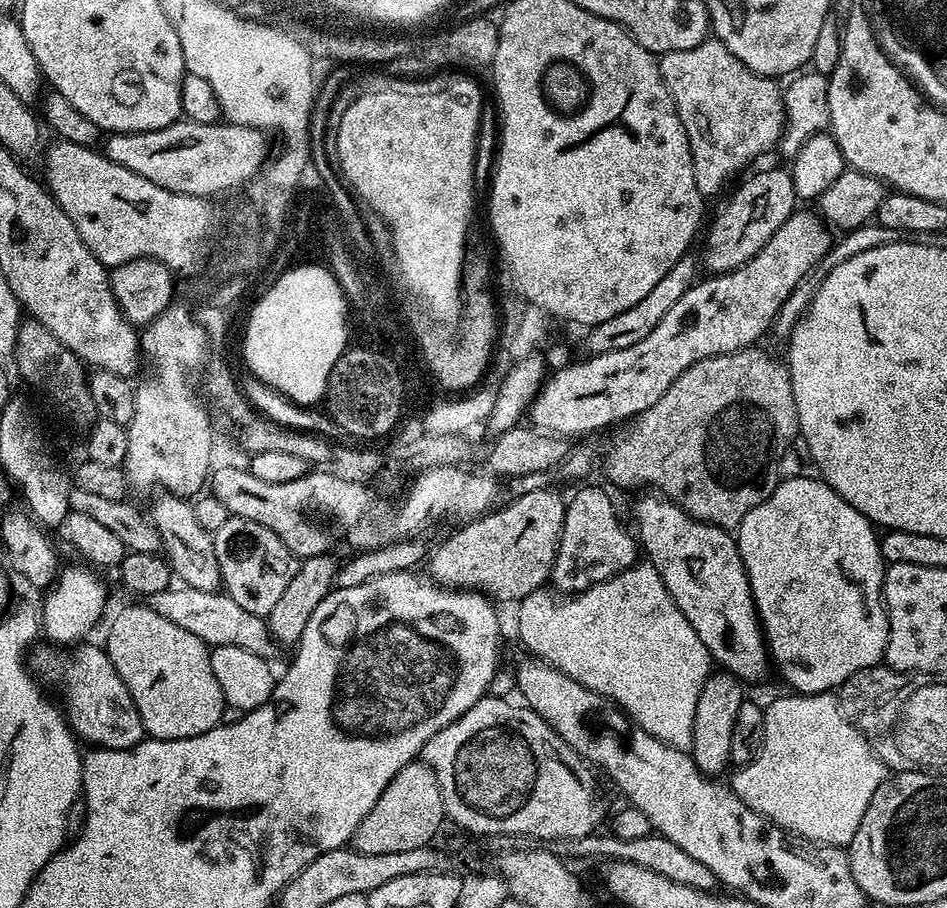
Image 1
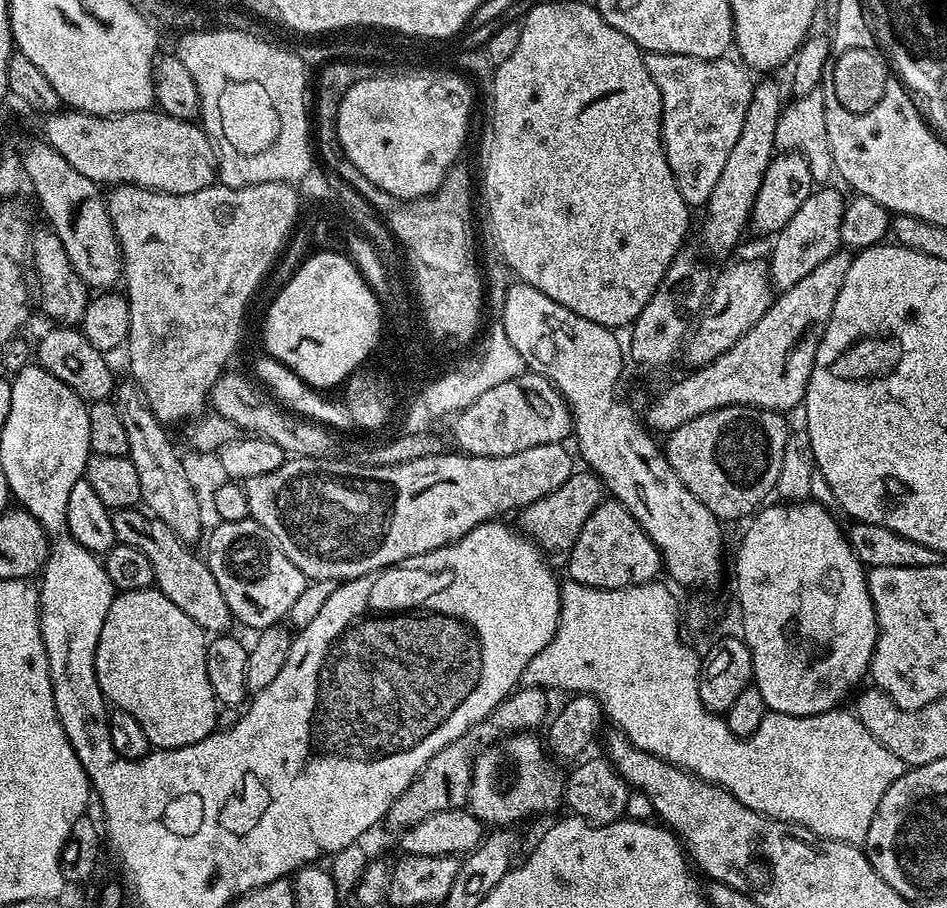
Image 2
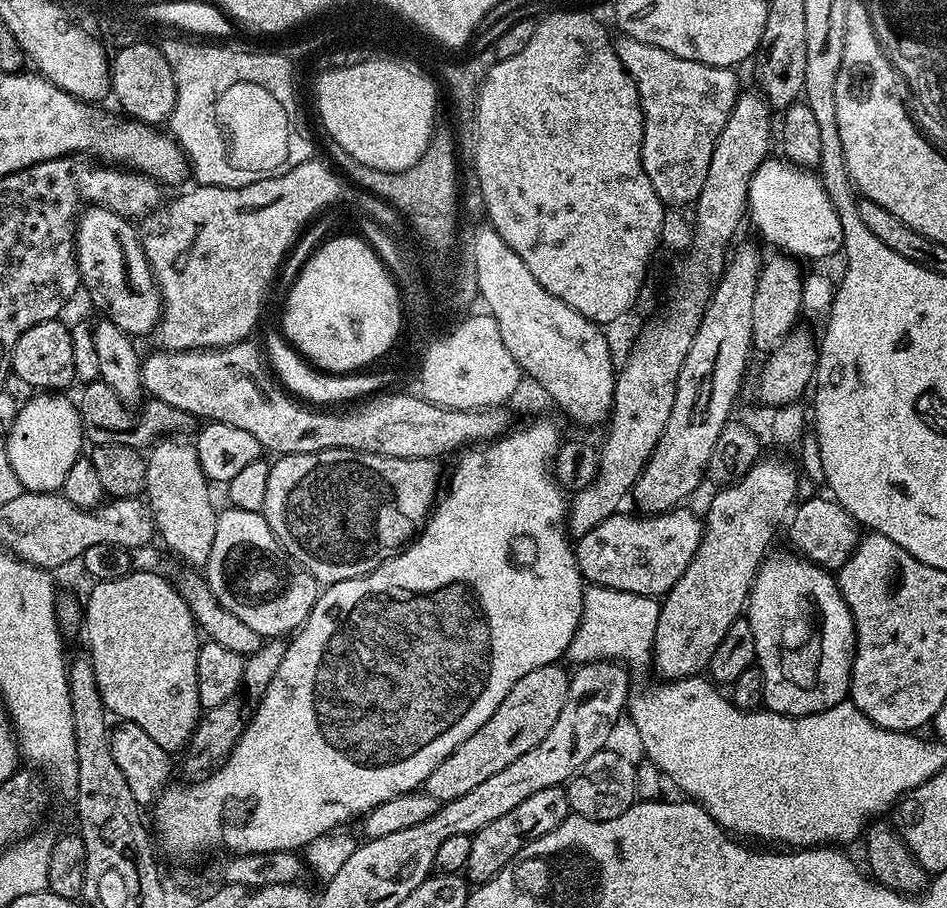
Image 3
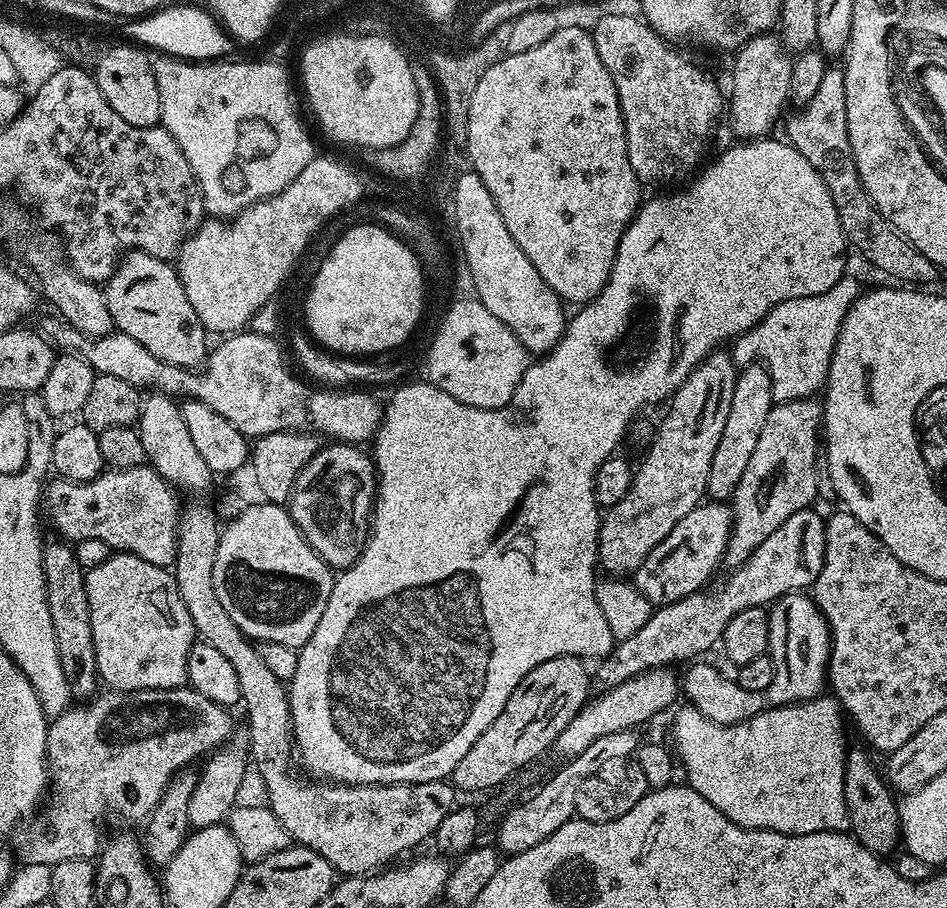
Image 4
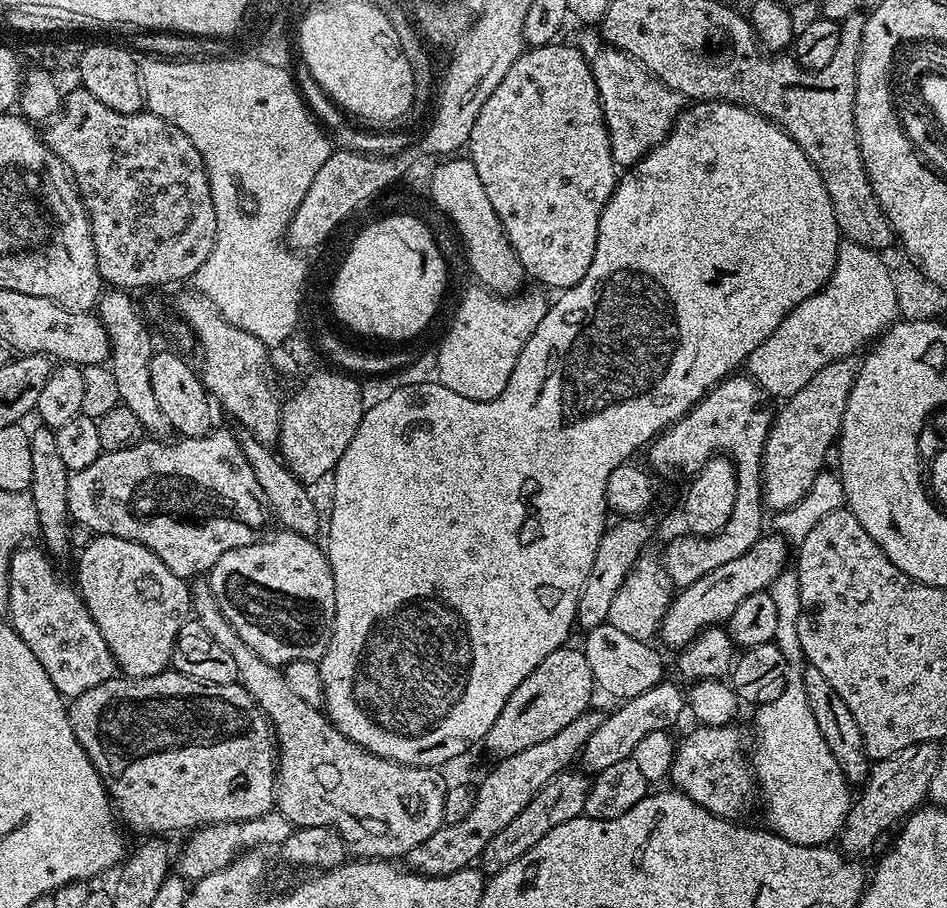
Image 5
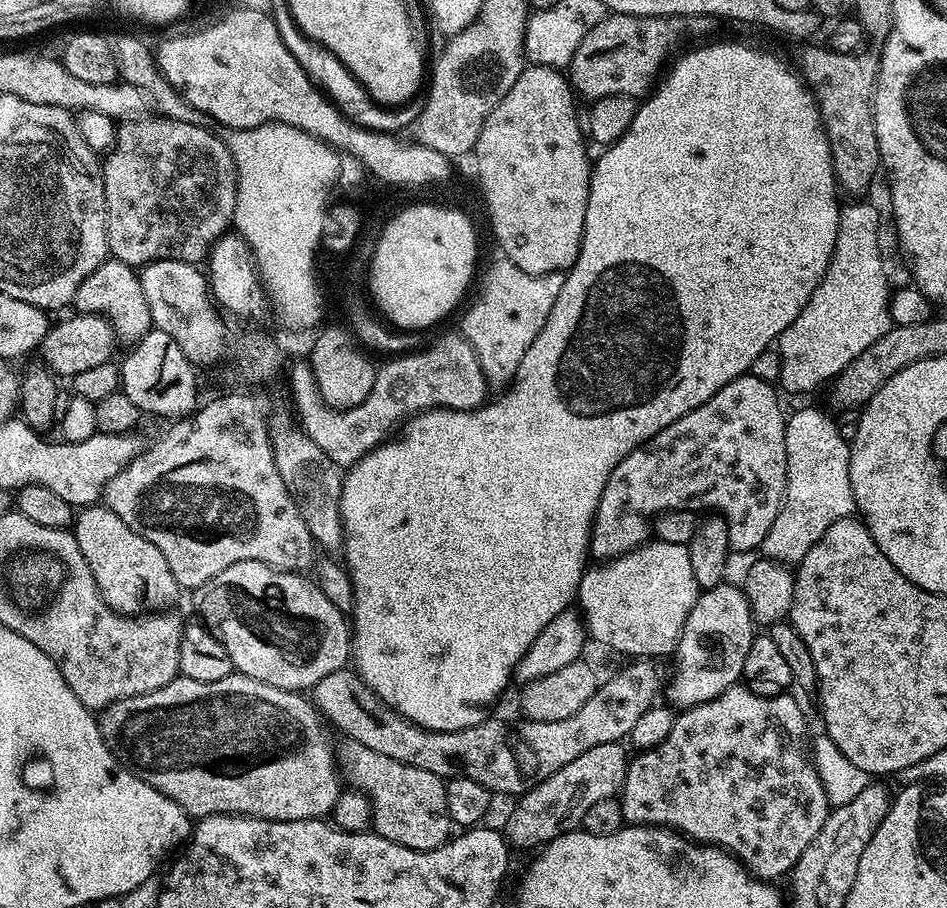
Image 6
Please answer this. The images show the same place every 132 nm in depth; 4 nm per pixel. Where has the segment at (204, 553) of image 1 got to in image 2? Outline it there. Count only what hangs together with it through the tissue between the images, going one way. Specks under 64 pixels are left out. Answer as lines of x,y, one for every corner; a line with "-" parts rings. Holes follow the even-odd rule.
131,378
121,379
117,383
114,403
116,412
122,419
122,426
126,429
129,456
141,479
141,503
151,515
166,522
181,541
194,544
200,536
199,495
186,478
181,455
177,454
167,434
167,427
150,410
148,400

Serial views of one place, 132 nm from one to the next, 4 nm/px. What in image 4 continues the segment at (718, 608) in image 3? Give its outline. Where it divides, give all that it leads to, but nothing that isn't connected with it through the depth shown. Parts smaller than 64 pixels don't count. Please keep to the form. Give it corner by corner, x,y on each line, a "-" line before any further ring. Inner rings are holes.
819,399
773,403
762,425
758,446
754,446
754,455
730,498
732,533
722,554
728,566
746,562
790,514
798,514
798,510
812,508
817,503
815,456
821,444
822,404
-
671,667
649,668
640,676
627,680
621,684
609,687
598,700
593,699
581,708
580,713
558,734
554,745
554,753
560,762
573,760
586,746
591,746
598,738
606,734
618,734
619,732
631,732
639,729
639,724
655,718
659,712
664,712
679,697
682,692
682,684
675,676

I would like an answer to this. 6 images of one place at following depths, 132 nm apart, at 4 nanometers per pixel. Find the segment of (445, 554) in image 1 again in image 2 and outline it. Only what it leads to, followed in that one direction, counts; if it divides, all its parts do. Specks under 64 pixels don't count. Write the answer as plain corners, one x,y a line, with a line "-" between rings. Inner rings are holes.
591,470
583,471
573,471
571,478
558,486
558,490
546,494
546,498
538,498
538,502
526,506
519,513
519,527
524,535
534,541
536,547
544,553
545,560
556,570
567,565
570,550
574,550
574,542
578,542
578,534
582,534
582,526
586,526
586,518
594,514
594,510
606,496
606,489
600,483
599,476

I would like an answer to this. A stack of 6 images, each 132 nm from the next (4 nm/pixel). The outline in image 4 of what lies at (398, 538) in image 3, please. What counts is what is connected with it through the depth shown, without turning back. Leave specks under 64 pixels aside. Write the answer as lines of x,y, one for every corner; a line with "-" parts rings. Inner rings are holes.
332,442
306,462
286,507
308,545
329,568
343,570
355,564
368,542
377,495
378,477
371,455
363,447

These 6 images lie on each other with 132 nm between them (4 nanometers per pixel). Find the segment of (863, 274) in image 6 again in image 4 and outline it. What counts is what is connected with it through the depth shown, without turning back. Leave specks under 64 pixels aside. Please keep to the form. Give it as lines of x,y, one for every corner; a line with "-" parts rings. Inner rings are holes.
845,274
822,294
794,298
774,306
764,320
736,337
730,348
733,363
736,366
751,365
753,362
764,365
772,383
773,401
815,397
825,387
842,322
861,295
859,282
852,274

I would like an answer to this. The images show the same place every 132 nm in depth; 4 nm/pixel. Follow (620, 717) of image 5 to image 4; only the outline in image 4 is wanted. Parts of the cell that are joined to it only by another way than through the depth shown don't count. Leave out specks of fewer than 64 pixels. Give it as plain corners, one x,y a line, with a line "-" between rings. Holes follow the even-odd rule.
619,732
618,734
606,734
602,738
595,740
591,746
586,746
582,754
578,754
573,760
567,761
560,769
541,786
540,792
536,792
525,804
520,804
517,808
512,808
504,816
504,821
500,824
500,829
496,832
495,843
499,851
504,854
515,854
530,850
530,846
538,846
554,830
558,830
568,820
576,816
576,799
580,793
580,788
585,782
596,773
598,766
609,758
629,759
637,751
637,733

